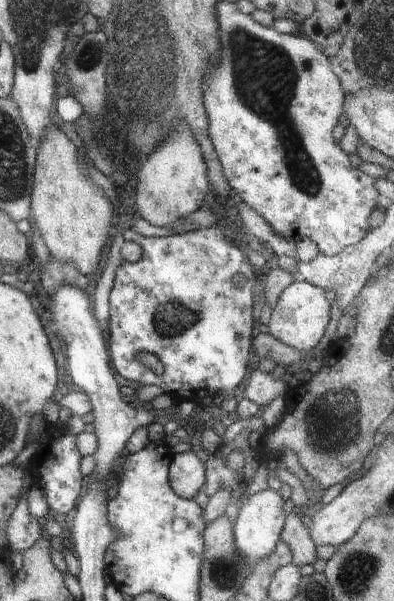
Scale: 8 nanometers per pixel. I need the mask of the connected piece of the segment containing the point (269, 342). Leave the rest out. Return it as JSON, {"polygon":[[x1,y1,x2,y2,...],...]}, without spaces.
{"polygon":[[260,333,254,337,254,352,260,361,270,359,286,367,302,360,302,351,276,340,270,333]]}

